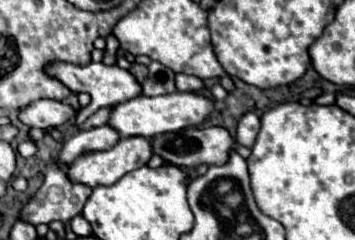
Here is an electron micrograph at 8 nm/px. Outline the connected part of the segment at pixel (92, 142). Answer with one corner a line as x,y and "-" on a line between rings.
109,124
91,128
91,130
79,130
69,142
63,144
59,150
59,162
61,164
71,164
77,156
85,152
95,152
95,150
109,150
119,142
117,130
113,130

